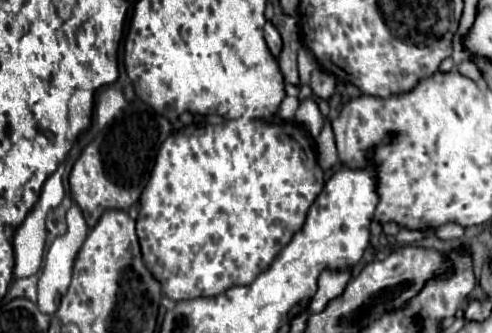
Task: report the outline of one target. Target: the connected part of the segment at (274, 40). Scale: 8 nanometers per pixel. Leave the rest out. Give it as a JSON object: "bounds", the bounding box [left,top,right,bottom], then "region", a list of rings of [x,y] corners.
{"bounds":[264,22,281,56],"region":[[[267,22],[264,26],[264,38],[269,50],[271,50],[271,54],[279,56],[279,52],[281,52],[281,36],[279,36],[277,28],[271,22]]]}

